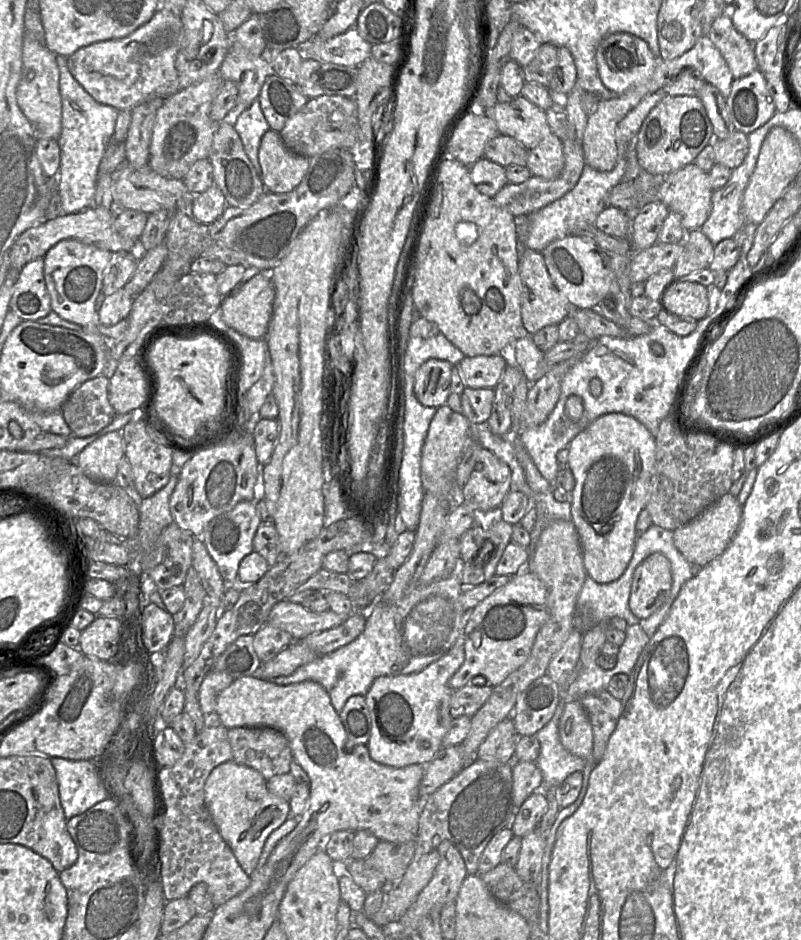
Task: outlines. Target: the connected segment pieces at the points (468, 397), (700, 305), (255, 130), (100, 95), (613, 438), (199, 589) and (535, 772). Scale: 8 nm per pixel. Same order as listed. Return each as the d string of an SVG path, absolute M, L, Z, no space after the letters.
M465 388L460 394L462 414L471 425L486 422L490 417L494 400L494 389Z
M673 281L660 302L665 310L686 321L699 321L709 314L707 286L695 281Z
M259 99L254 100L247 109L234 118L232 125L242 141L246 155L261 176L258 151L263 135L271 128L262 112Z
M160 6L154 16L130 35L82 47L67 57L70 73L99 103L132 110L153 98L167 99L178 91L176 55L184 38L181 16Z
M609 413L591 422L567 447L568 468L575 479L571 521L579 536L584 567L594 581L607 584L624 573L634 553L637 518L653 490L655 437L634 417Z
M188 569L185 582L185 602L180 612L173 615L176 636L185 636L189 628L195 623L202 609L206 591L194 569Z
M514 761L512 778L513 801L516 807L520 807L534 791L543 788L542 774L535 762Z

